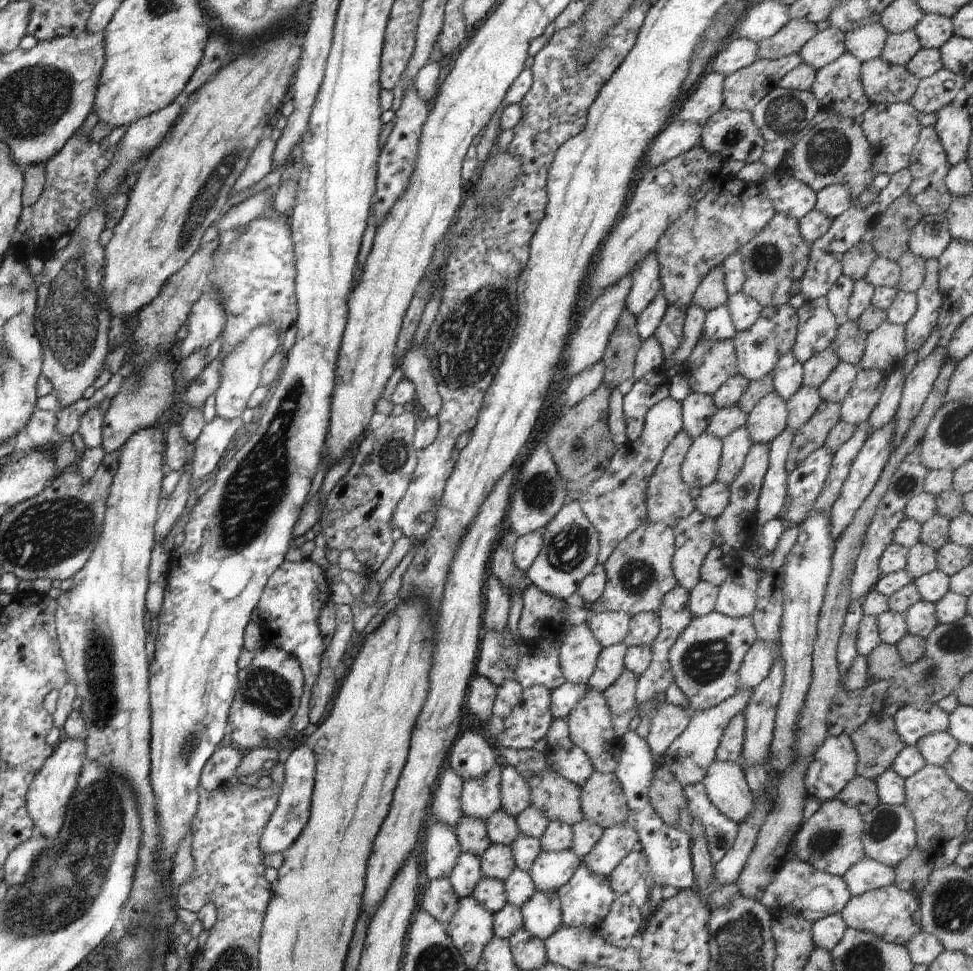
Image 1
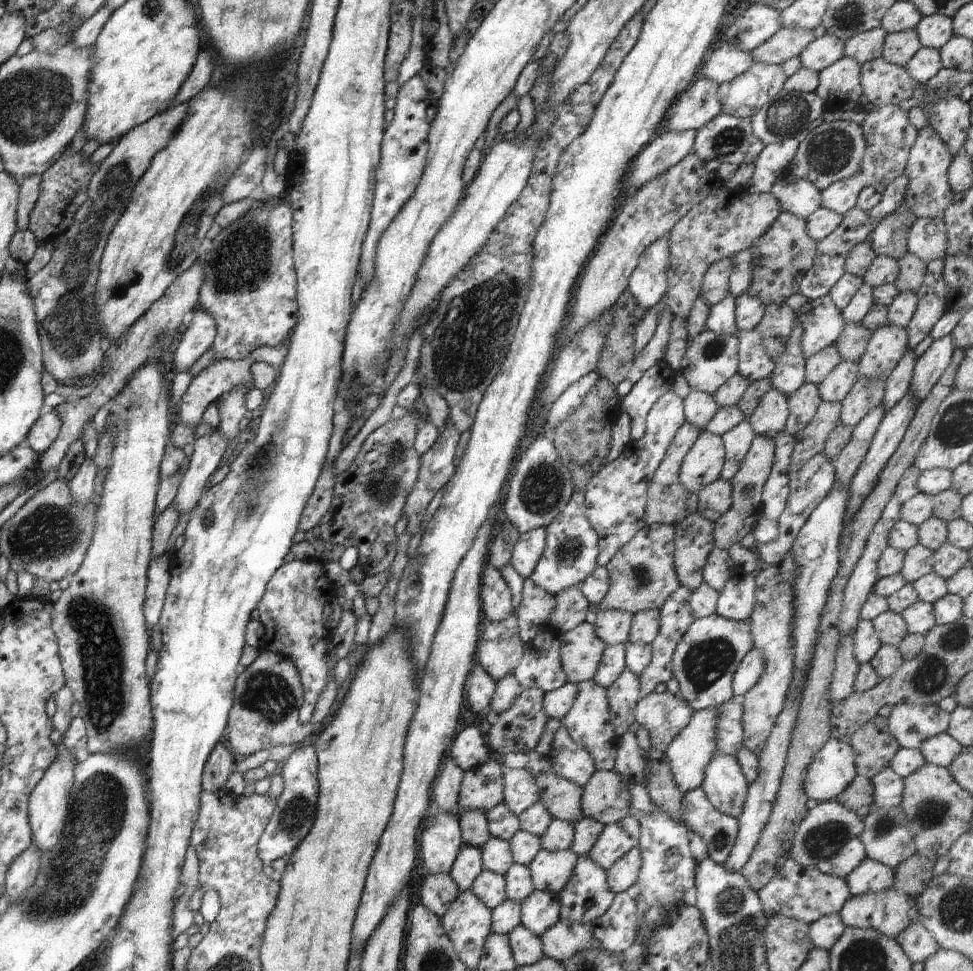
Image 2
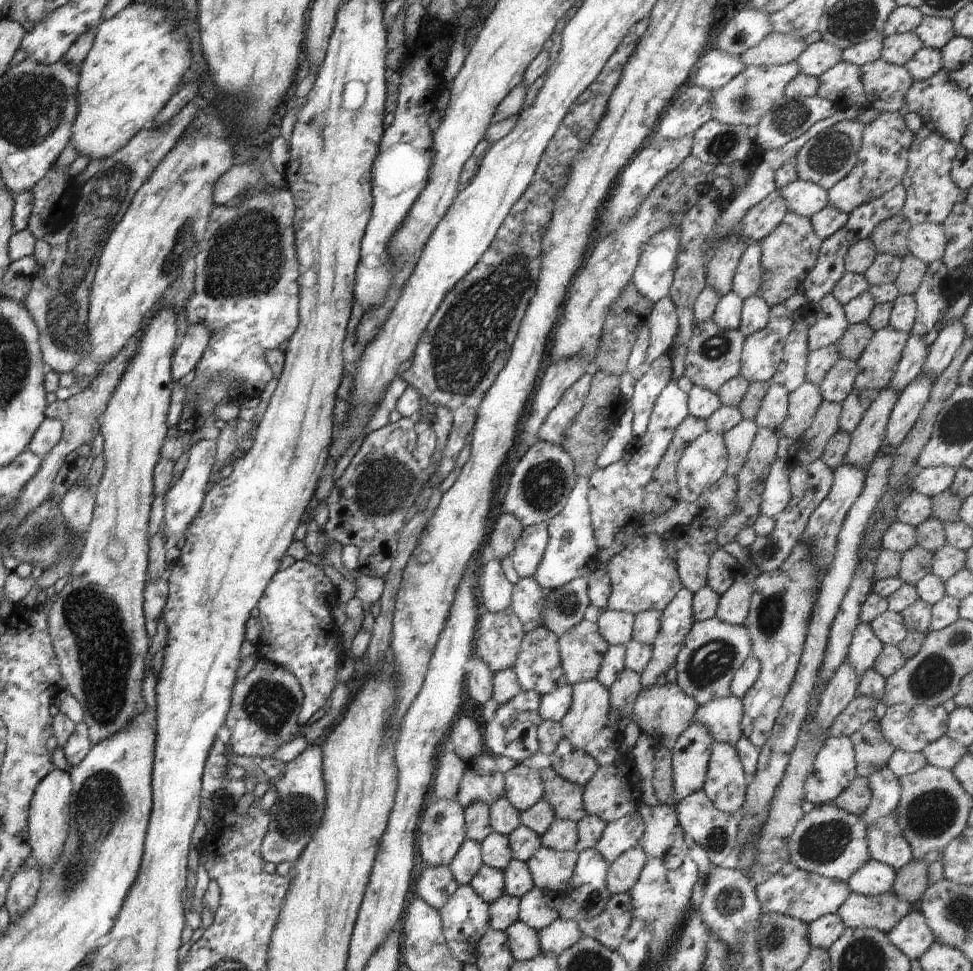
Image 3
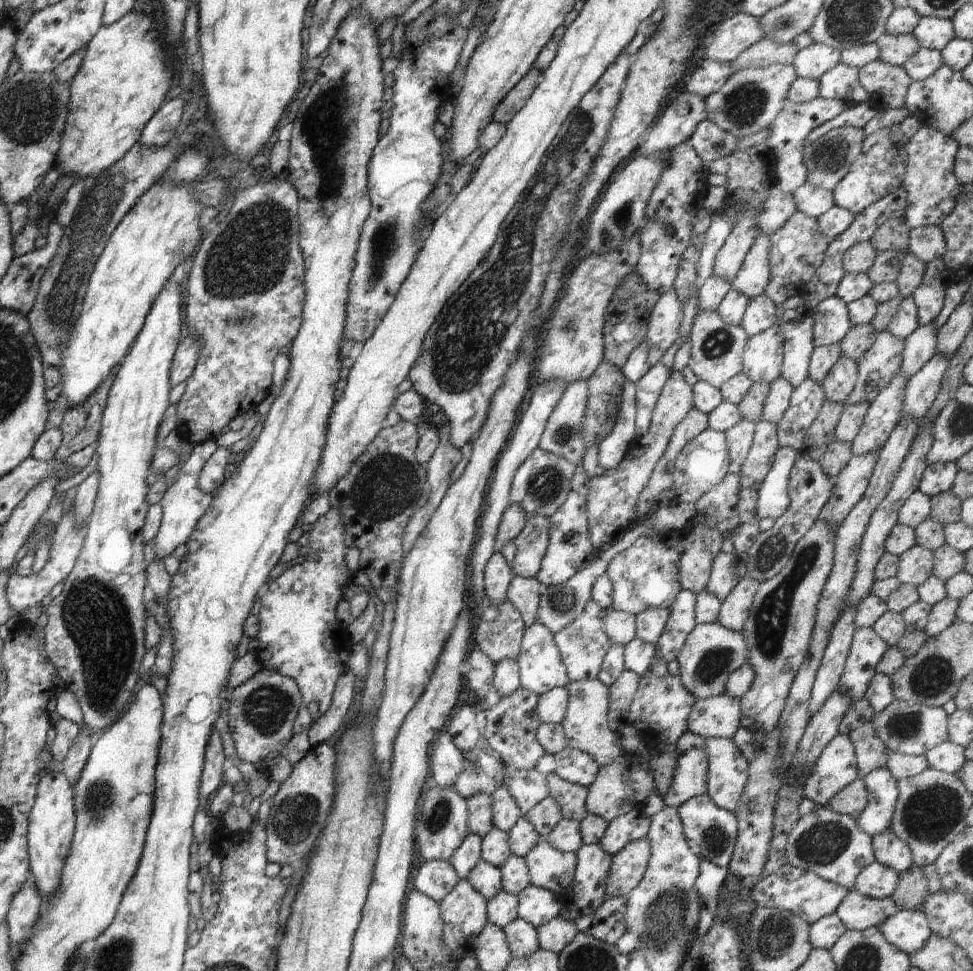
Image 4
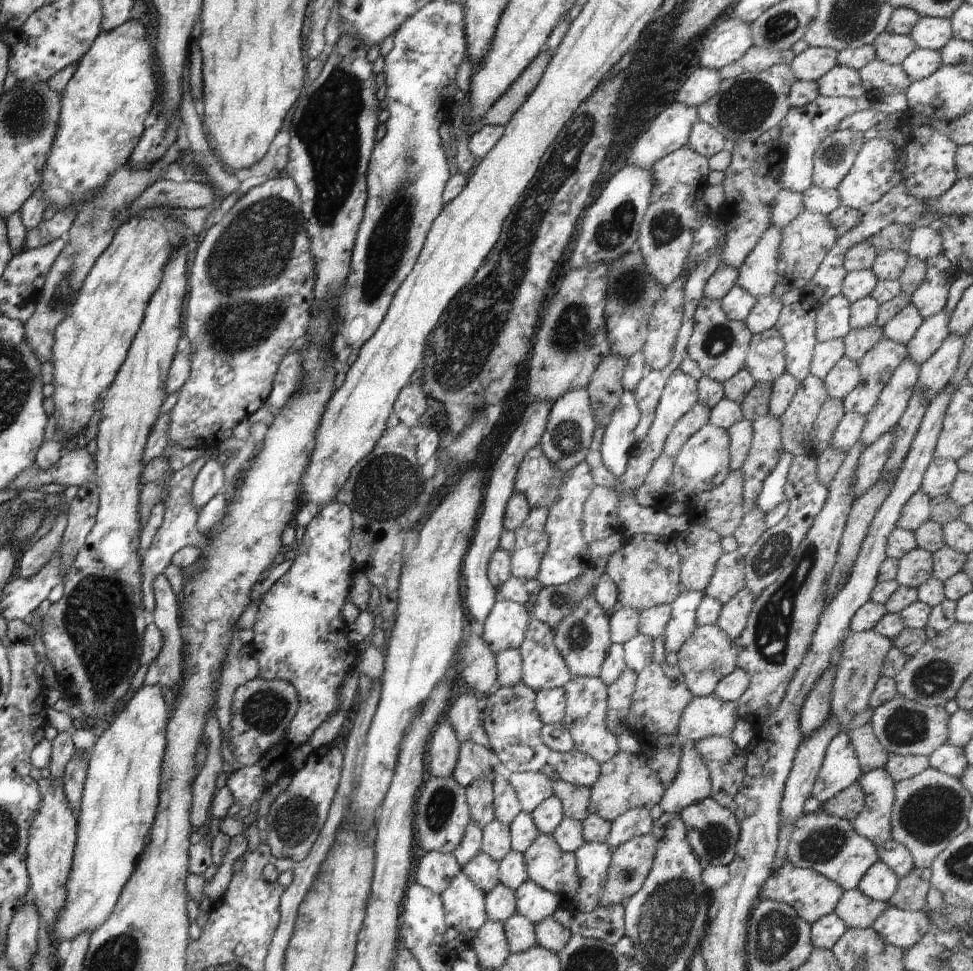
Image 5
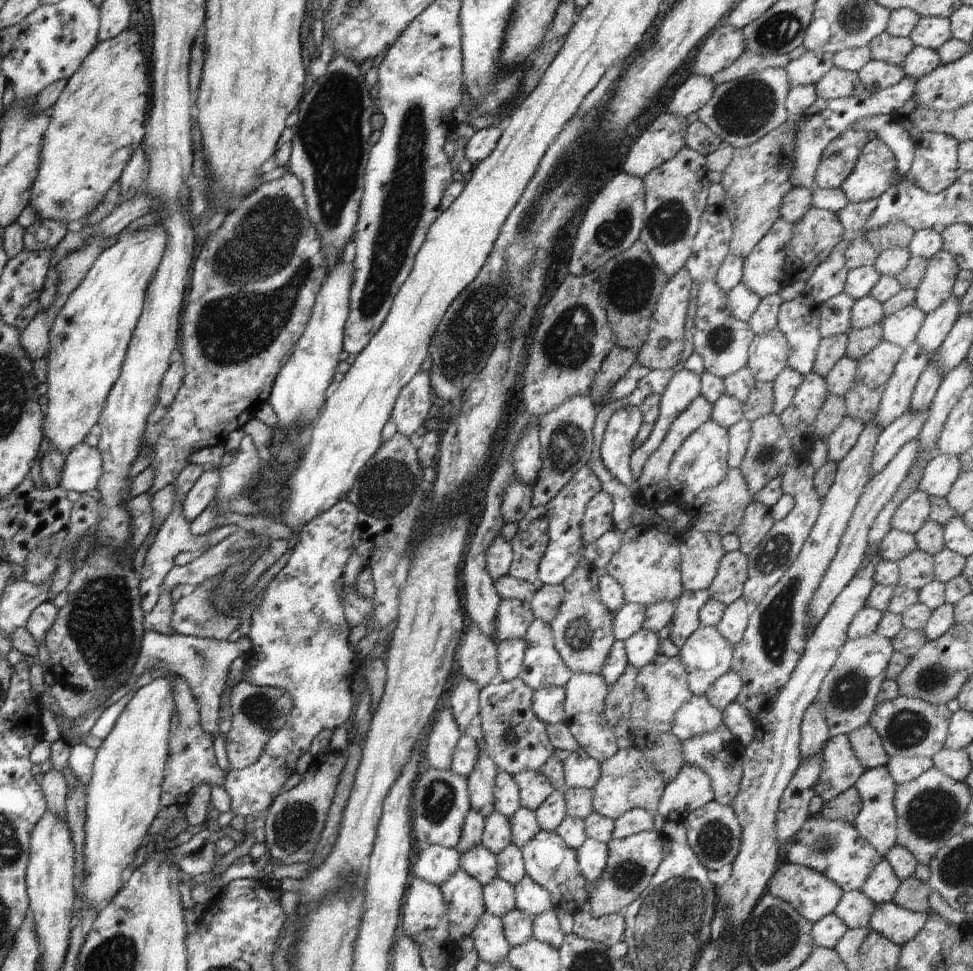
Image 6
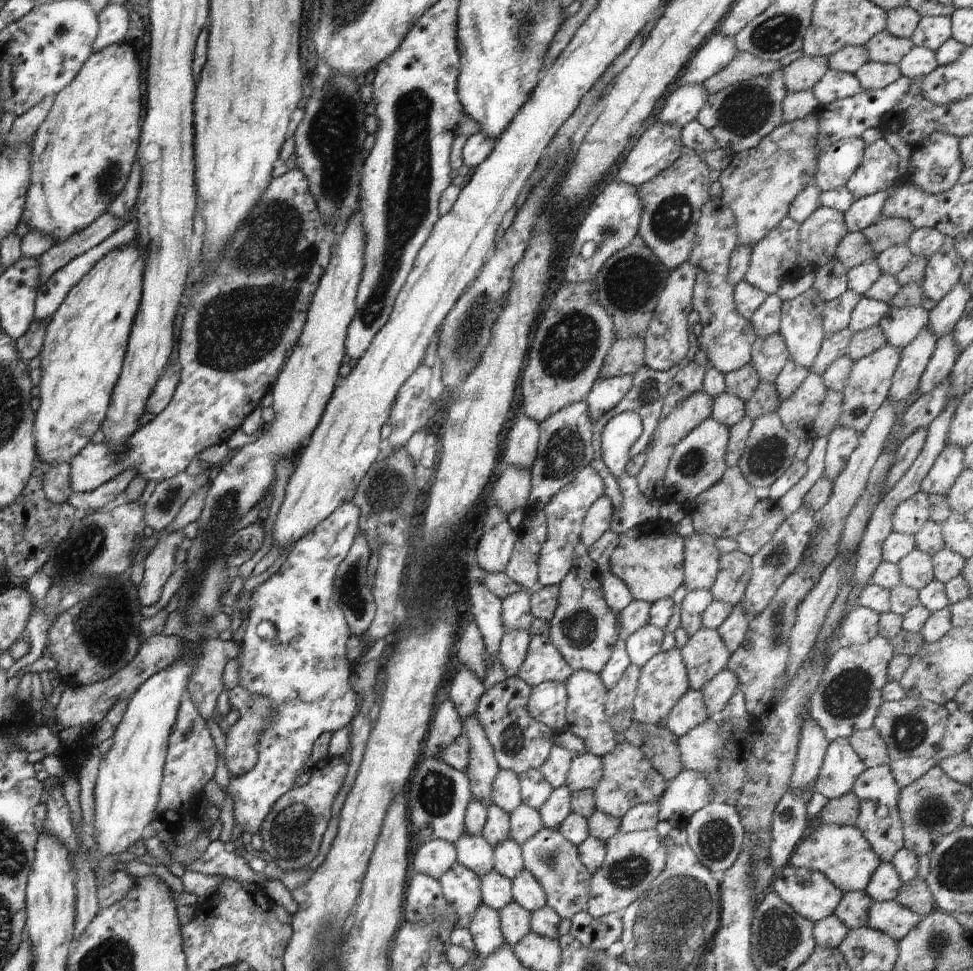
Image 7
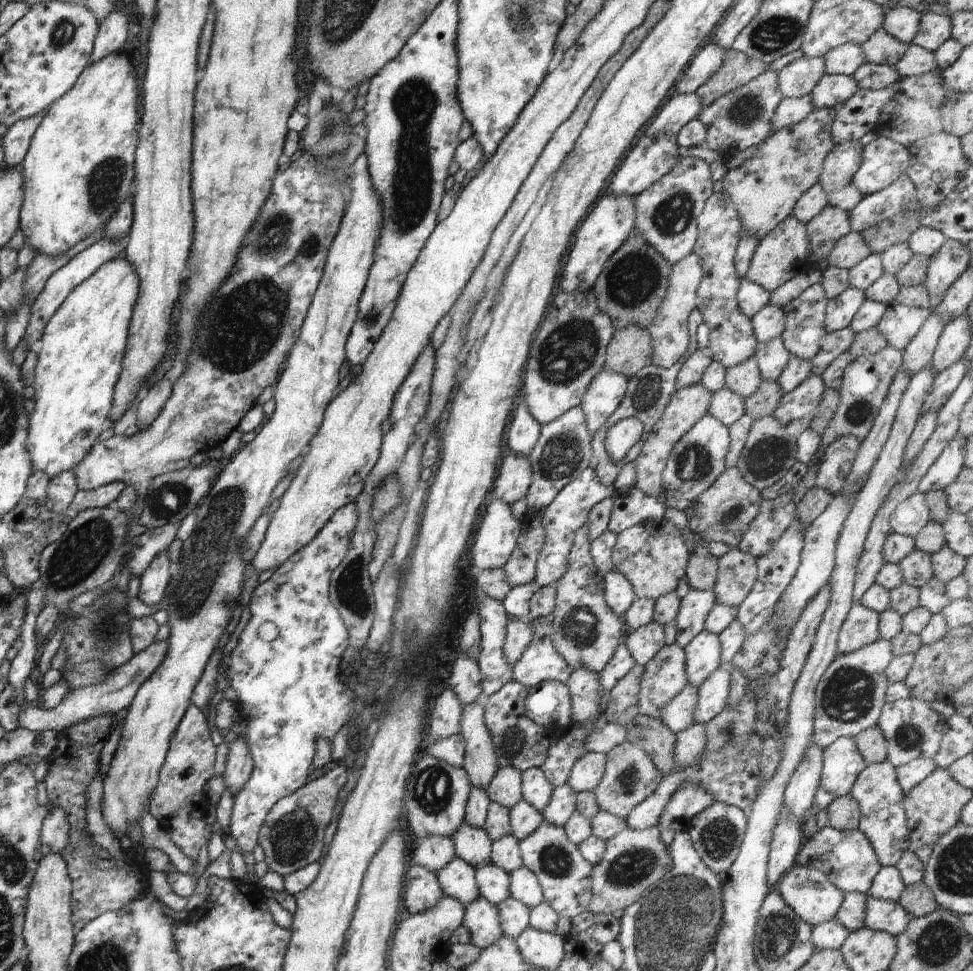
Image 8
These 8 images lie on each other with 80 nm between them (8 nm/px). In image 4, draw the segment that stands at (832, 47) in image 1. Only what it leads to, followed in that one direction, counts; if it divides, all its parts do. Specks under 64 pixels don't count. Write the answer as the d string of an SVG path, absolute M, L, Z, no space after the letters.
M813 42L798 51L793 65L797 72L796 76L819 79L840 62L841 51L825 44Z

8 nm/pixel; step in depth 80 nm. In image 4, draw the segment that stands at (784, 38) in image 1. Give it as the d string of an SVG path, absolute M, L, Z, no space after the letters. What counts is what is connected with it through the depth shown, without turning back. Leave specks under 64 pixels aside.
M762 37L756 44L743 50L731 65L733 72L736 72L743 68L767 67L776 63L793 64L799 50L793 42L777 43L774 39Z

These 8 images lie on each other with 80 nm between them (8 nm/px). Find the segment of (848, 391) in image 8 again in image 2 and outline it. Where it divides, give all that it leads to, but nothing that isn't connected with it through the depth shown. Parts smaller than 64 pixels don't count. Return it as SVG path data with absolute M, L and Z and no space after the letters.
M890 324L877 328L857 363L859 378L886 380L908 352L908 339L905 328Z

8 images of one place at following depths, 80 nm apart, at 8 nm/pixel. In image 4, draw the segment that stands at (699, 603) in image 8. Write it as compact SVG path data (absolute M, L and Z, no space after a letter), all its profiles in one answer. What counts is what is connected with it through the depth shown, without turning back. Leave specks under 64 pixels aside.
M682 589L669 605L669 612L662 636L655 644L655 658L668 663L676 660L678 653L688 635L696 628L695 604L697 593L688 589Z

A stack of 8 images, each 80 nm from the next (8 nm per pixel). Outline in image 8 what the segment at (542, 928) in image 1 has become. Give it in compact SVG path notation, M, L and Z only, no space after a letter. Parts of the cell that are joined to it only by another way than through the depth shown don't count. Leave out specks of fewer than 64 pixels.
M524 865L510 874L511 896L529 909L538 906L545 900L542 887L535 874Z

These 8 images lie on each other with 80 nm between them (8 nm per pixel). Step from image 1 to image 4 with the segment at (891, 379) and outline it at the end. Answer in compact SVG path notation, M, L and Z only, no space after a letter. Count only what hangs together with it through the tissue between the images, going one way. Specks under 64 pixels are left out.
M932 325L918 327L904 339L904 352L899 372L908 379L914 376L936 352L937 333Z

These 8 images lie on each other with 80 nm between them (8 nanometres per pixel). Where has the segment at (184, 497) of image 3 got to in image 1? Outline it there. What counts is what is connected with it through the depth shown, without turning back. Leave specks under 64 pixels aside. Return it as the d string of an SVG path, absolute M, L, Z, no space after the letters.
M217 414L203 426L200 434L194 438L195 453L191 464L191 483L195 480L204 480L204 478L207 481L217 471L216 468L224 450L228 448L230 440L244 424L240 416L227 421Z

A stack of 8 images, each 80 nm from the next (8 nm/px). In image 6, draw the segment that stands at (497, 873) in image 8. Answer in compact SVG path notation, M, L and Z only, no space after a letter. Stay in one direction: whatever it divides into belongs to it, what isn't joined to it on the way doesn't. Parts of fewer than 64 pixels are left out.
M492 878L482 888L482 896L485 910L500 919L506 912L516 908L514 887L502 880L502 878Z

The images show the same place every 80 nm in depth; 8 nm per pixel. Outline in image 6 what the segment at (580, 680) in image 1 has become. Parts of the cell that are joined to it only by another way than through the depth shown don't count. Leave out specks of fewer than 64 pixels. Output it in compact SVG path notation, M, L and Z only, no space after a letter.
M582 554L582 560L578 562L576 570L562 582L566 594L562 596L562 606L556 618L549 625L552 630L554 647L573 674L601 675L612 646L616 642L612 629L614 614L604 606L600 599L600 592L598 592L599 574L600 572Z

